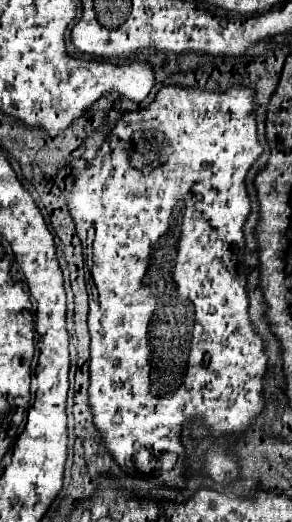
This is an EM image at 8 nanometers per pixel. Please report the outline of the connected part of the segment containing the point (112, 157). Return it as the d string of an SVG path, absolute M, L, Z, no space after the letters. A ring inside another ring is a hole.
M166 86L150 106L126 114L116 124L92 166L76 176L74 190L68 198L68 208L80 238L86 238L86 232L94 228L92 280L100 294L98 306L102 314L88 316L92 338L90 408L108 452L126 470L128 460L132 460L136 470L148 474L158 466L154 456L162 450L184 458L180 430L190 418L202 418L214 428L216 436L222 436L246 430L252 418L262 410L262 376L266 372L264 342L250 324L246 274L238 270L238 250L244 248L242 228L250 212L244 178L262 152L256 138L256 118L250 112L250 88L230 88L226 94L216 94ZM128 150L132 150L132 154L156 154L160 164L144 172L132 166ZM172 236L176 236L178 242L172 266L156 270L160 284L146 282L152 256L160 248L158 244L172 240Z

